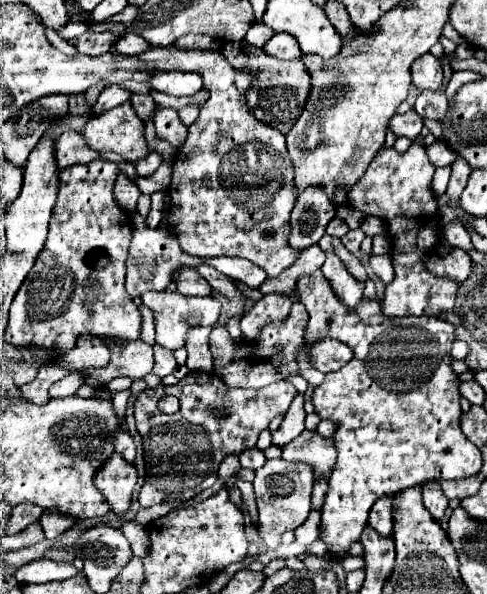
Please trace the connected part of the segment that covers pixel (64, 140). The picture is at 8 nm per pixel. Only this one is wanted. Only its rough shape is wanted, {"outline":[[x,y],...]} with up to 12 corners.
{"outline":[[65,130],[55,144],[59,170],[89,164],[99,152],[81,132]]}

